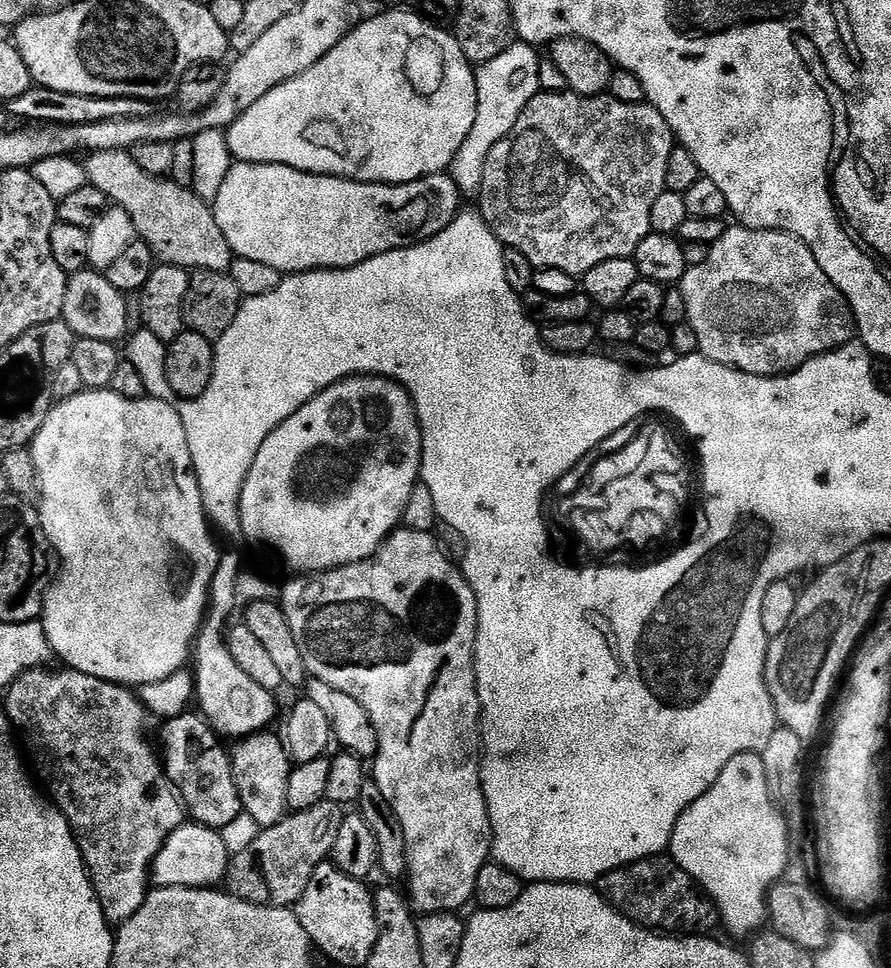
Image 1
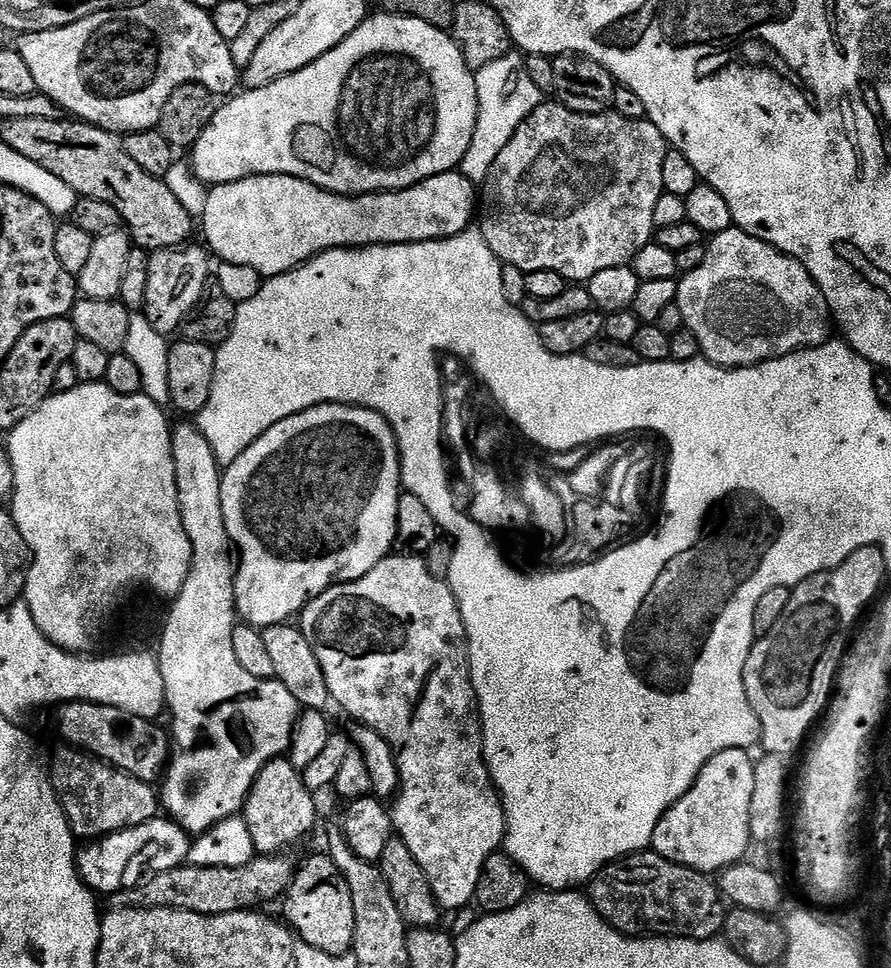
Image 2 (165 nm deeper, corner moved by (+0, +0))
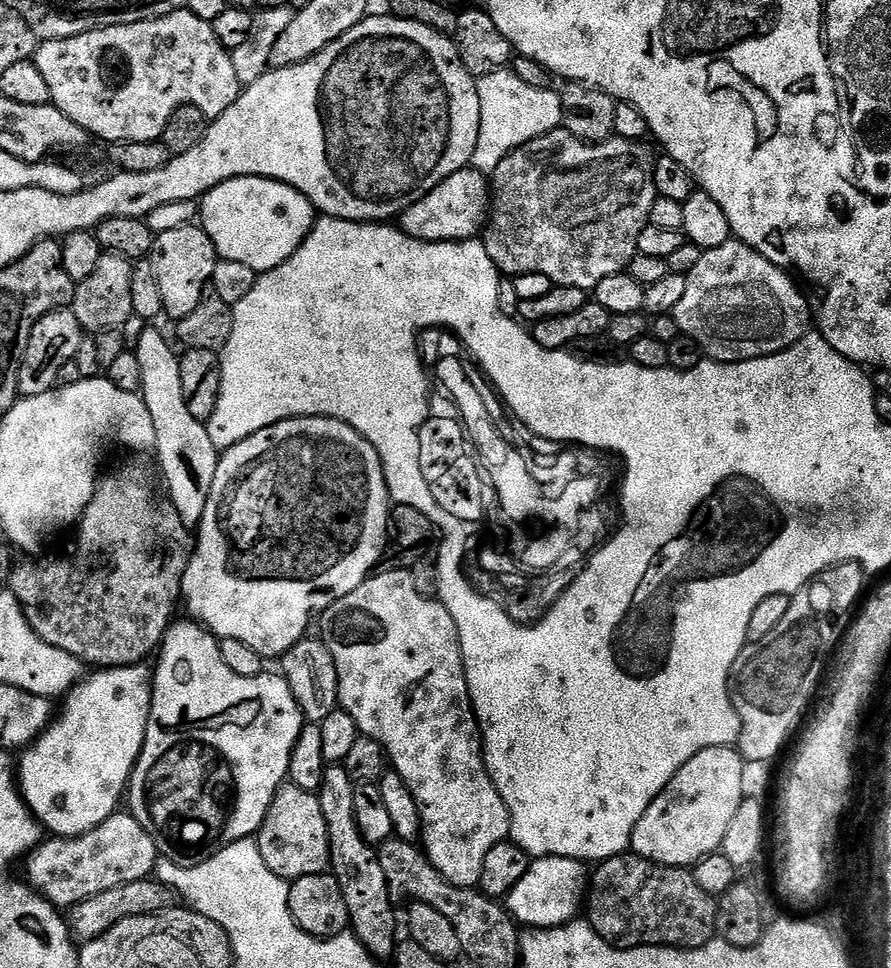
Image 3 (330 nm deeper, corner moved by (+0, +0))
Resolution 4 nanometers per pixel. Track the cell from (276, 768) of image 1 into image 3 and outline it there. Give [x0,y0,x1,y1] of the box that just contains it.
[255,782,330,881]

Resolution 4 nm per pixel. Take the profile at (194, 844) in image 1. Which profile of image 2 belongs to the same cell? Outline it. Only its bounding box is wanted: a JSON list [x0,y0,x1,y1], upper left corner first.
[76,818,192,898]

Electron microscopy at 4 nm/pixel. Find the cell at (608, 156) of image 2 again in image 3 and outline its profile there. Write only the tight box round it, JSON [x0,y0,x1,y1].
[482,126,656,290]

